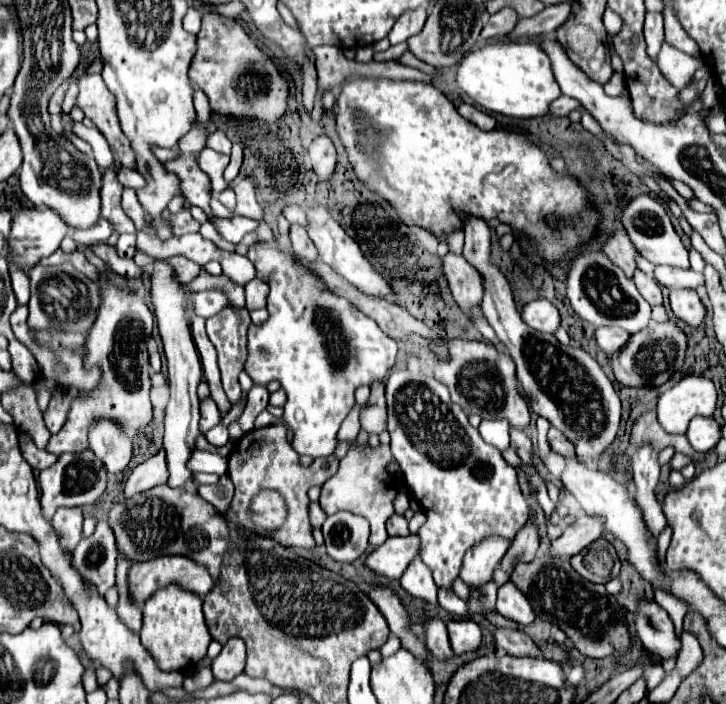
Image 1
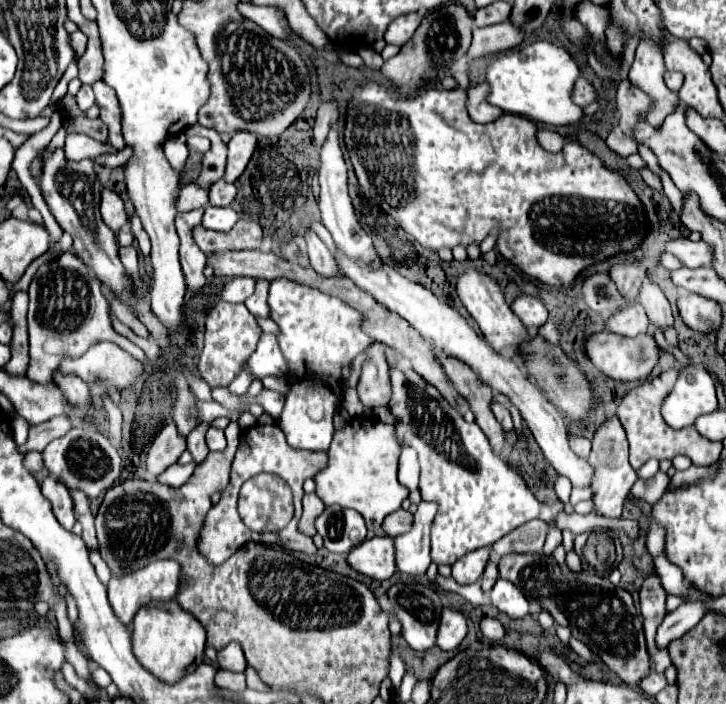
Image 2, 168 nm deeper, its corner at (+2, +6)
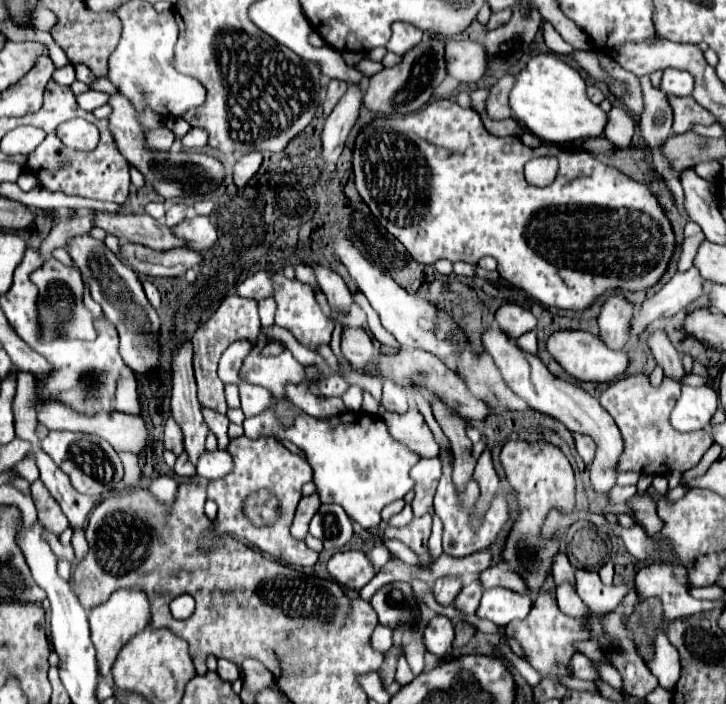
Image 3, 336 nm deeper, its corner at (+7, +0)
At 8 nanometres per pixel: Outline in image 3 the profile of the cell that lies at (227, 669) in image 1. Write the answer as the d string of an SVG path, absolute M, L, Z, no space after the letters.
M219 660L217 674L227 682L235 682L235 680L239 680L239 666L229 662L229 660Z

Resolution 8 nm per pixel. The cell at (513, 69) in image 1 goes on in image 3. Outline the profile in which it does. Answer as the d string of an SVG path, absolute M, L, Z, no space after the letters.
M537 54L529 58L527 68L515 74L515 84L509 92L509 108L517 122L543 142L551 144L601 136L607 124L607 114L587 98L581 74L555 54Z

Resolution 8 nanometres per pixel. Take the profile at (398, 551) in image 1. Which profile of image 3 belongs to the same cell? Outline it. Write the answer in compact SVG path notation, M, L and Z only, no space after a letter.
M345 550L335 554L327 562L327 570L339 584L351 590L361 590L377 574L375 566L361 550Z

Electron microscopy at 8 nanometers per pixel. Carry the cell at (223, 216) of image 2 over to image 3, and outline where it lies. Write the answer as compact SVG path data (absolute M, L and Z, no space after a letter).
M195 216L191 220L183 220L175 228L175 234L183 238L191 250L197 250L197 252L207 250L211 244L217 242L217 236L219 236L217 226L209 216Z

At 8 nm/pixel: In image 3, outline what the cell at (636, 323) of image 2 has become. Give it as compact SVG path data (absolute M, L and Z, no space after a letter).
M689 268L683 274L675 274L663 286L663 290L659 290L655 296L647 298L641 304L639 312L633 316L629 336L639 338L655 318L667 318L677 314L693 300L697 300L703 294L701 290L703 290L703 278L695 268Z

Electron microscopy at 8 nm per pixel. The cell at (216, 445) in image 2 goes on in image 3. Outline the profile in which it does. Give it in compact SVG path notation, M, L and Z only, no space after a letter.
M205 450L197 462L197 474L217 480L217 478L223 478L225 474L229 474L231 464L233 464L231 456L225 450L213 450L213 452Z

